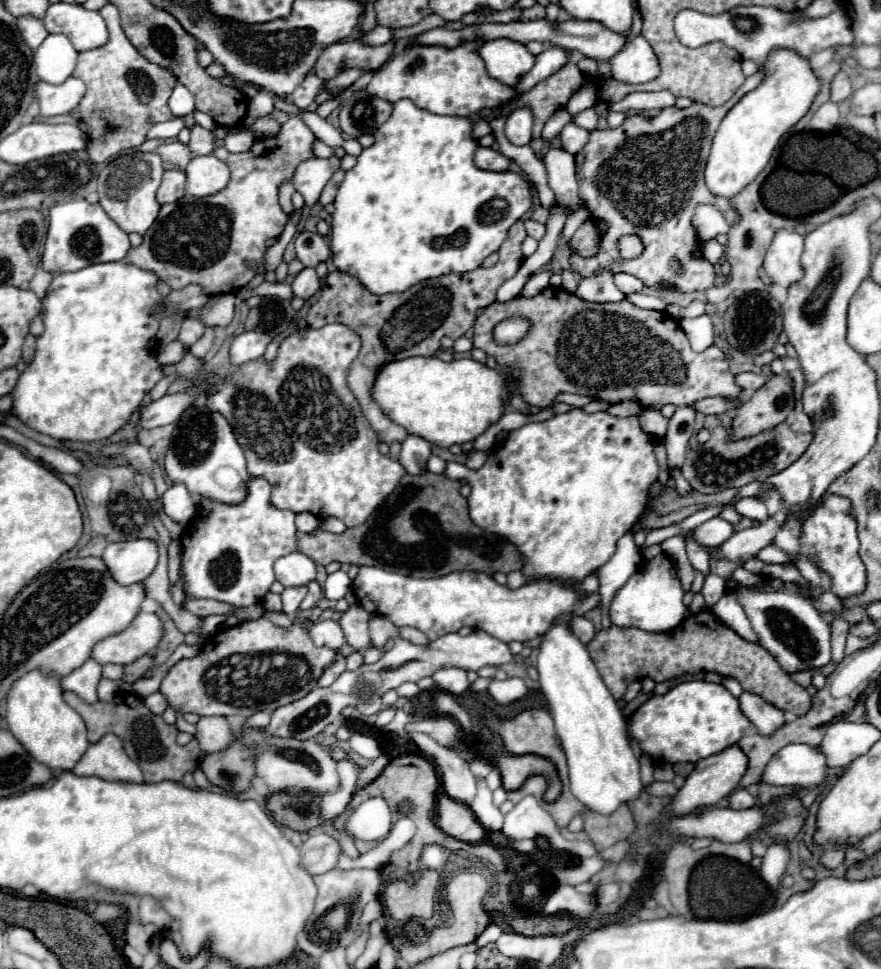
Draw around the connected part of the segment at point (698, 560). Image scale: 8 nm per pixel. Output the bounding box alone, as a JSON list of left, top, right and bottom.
[685,541,711,577]

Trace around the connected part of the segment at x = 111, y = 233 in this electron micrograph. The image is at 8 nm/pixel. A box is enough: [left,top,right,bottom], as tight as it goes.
[43,199,131,273]

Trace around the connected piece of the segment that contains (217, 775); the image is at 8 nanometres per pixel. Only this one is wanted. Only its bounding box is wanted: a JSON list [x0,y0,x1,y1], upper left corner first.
[201,741,255,793]

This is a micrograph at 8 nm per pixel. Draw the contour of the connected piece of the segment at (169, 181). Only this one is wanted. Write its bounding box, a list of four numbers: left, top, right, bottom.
[157,169,185,205]

